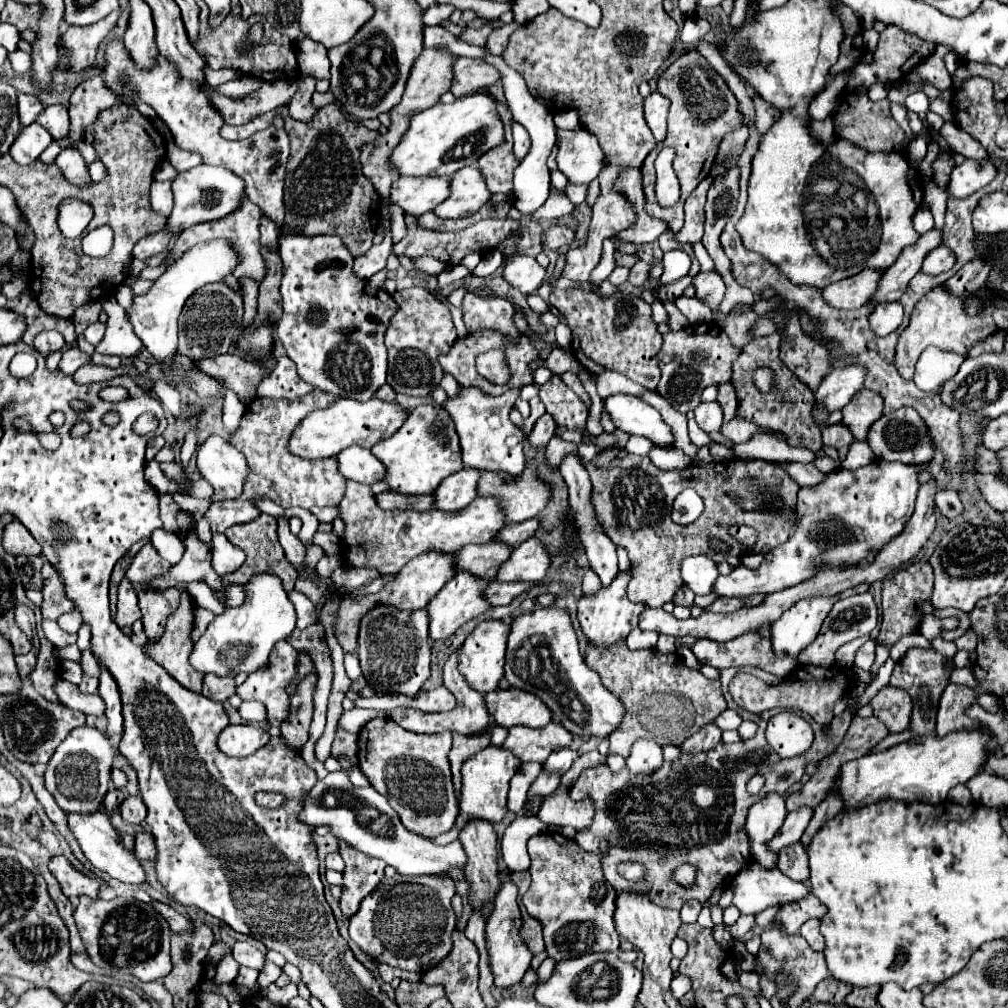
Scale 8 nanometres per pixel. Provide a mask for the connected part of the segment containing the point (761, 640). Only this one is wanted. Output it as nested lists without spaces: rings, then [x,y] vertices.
[[[743,634],[729,642],[713,642],[703,638],[695,640],[691,650],[701,664],[715,668],[759,666],[779,678],[791,674],[795,666],[793,658],[777,658],[777,654],[773,654],[769,638],[761,634]]]

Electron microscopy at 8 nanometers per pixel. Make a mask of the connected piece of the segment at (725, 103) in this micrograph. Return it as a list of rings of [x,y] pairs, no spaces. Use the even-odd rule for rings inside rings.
[[[689,50],[683,56],[679,56],[657,80],[657,92],[671,100],[669,116],[667,116],[667,138],[659,142],[648,154],[641,166],[643,187],[645,193],[645,212],[649,212],[653,218],[659,218],[667,222],[671,232],[679,232],[683,228],[683,204],[685,198],[697,188],[697,184],[711,174],[719,142],[727,132],[741,128],[741,114],[737,112],[737,100],[723,82],[723,78],[709,66],[709,62],[697,52]],[[663,147],[675,148],[675,160],[673,168],[679,178],[681,186],[681,198],[671,208],[661,208],[655,198],[656,172],[654,168],[655,158]]]

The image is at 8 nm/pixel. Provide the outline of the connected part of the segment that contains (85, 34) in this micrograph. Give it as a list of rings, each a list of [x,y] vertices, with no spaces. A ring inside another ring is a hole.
[[[115,10],[107,18],[95,22],[91,26],[85,26],[85,28],[71,26],[61,34],[59,46],[67,52],[67,62],[69,62],[67,70],[69,72],[83,72],[85,68],[89,68],[93,64],[101,40],[111,32],[119,14],[121,14],[121,10]]]

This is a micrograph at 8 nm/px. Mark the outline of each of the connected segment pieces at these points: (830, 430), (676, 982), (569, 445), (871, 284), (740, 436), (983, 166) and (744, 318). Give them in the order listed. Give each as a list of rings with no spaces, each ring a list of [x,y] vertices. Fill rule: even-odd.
[[[843,424],[825,426],[821,436],[823,436],[823,444],[833,446],[833,448],[843,448],[843,446],[849,446],[853,442],[853,436],[851,436],[849,428],[843,426]]]
[[[675,976],[673,978],[673,982],[671,982],[671,992],[673,992],[673,996],[679,1000],[683,994],[687,994],[691,990],[691,982],[689,982],[689,978],[685,978],[685,976]]]
[[[553,436],[551,442],[545,448],[545,458],[547,464],[557,470],[557,466],[561,464],[561,458],[565,458],[565,454],[577,454],[577,444],[575,442],[565,442],[559,436]]]
[[[867,268],[857,276],[851,276],[827,286],[823,290],[823,298],[831,308],[837,308],[837,310],[861,308],[875,292],[879,278],[881,278],[881,272]]]
[[[737,415],[729,421],[729,424],[725,424],[725,428],[721,430],[721,432],[723,432],[723,436],[727,436],[733,444],[743,444],[743,442],[747,442],[753,434],[760,431],[771,432],[765,428],[755,426],[755,424],[747,422],[747,420],[743,420]]]
[[[965,160],[963,164],[953,168],[947,184],[947,192],[957,198],[967,198],[969,194],[975,194],[979,188],[987,186],[995,176],[997,170],[989,160],[983,162]]]
[[[719,310],[713,312],[713,322],[717,322],[725,334],[729,338],[733,338],[733,346],[737,348],[743,348],[747,342],[751,342],[749,338],[749,328],[751,324],[757,320],[757,314],[755,312],[743,312],[743,314],[737,314],[737,316],[731,316],[731,314],[721,314]]]

